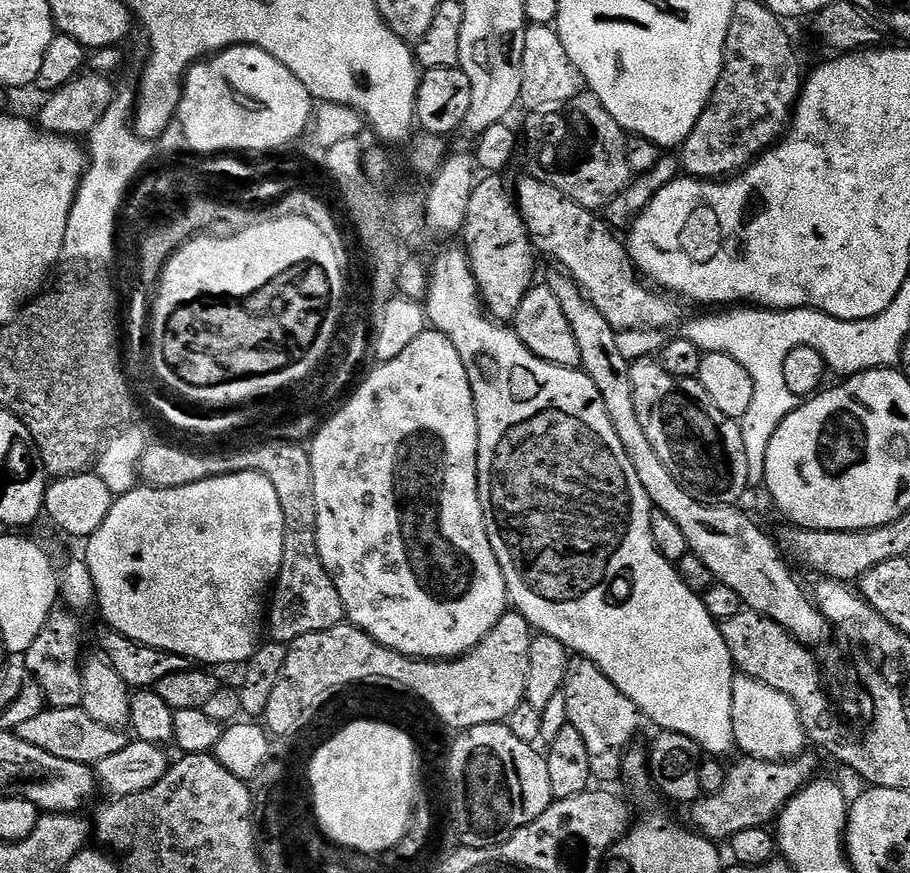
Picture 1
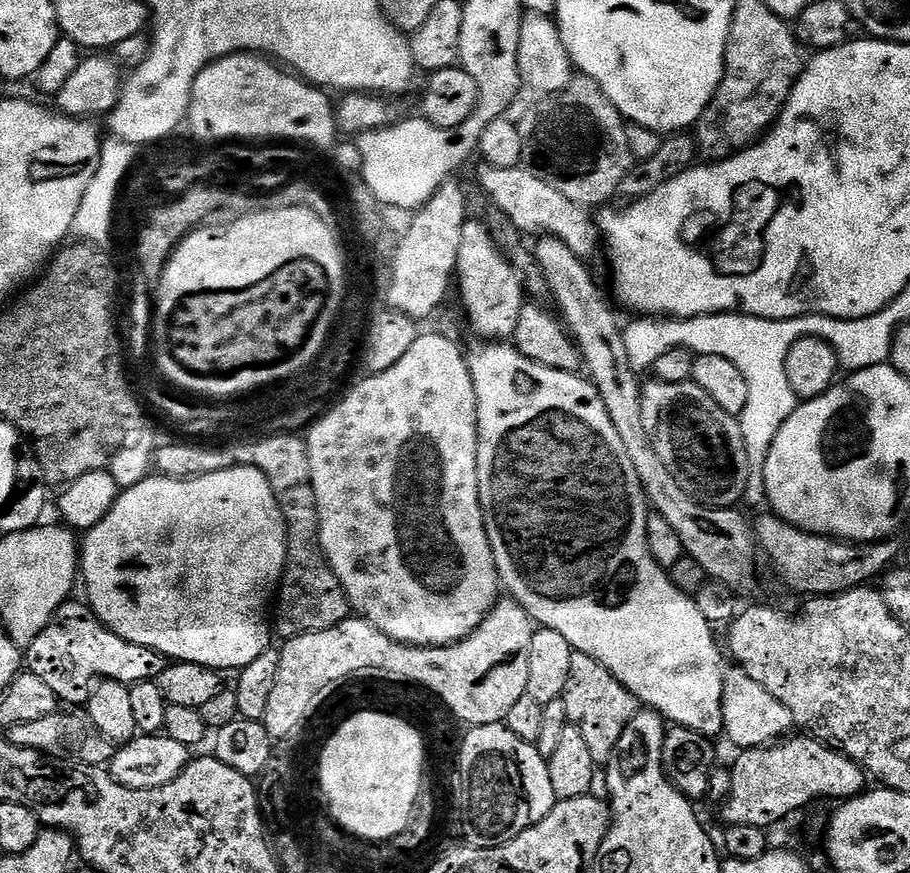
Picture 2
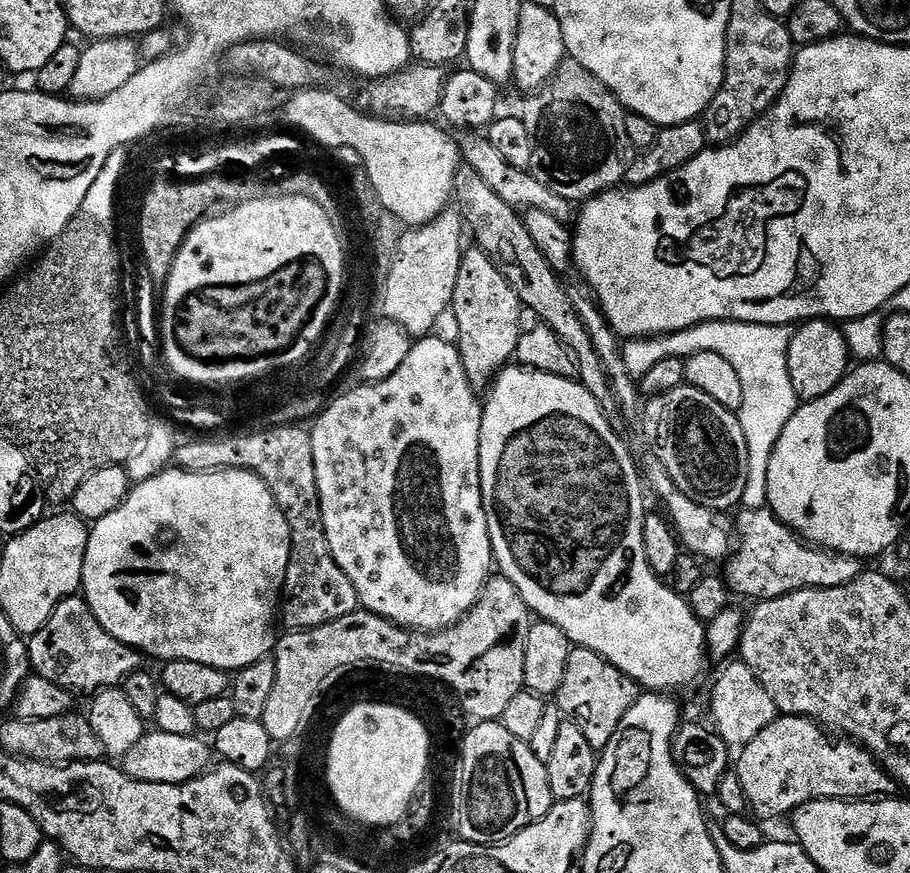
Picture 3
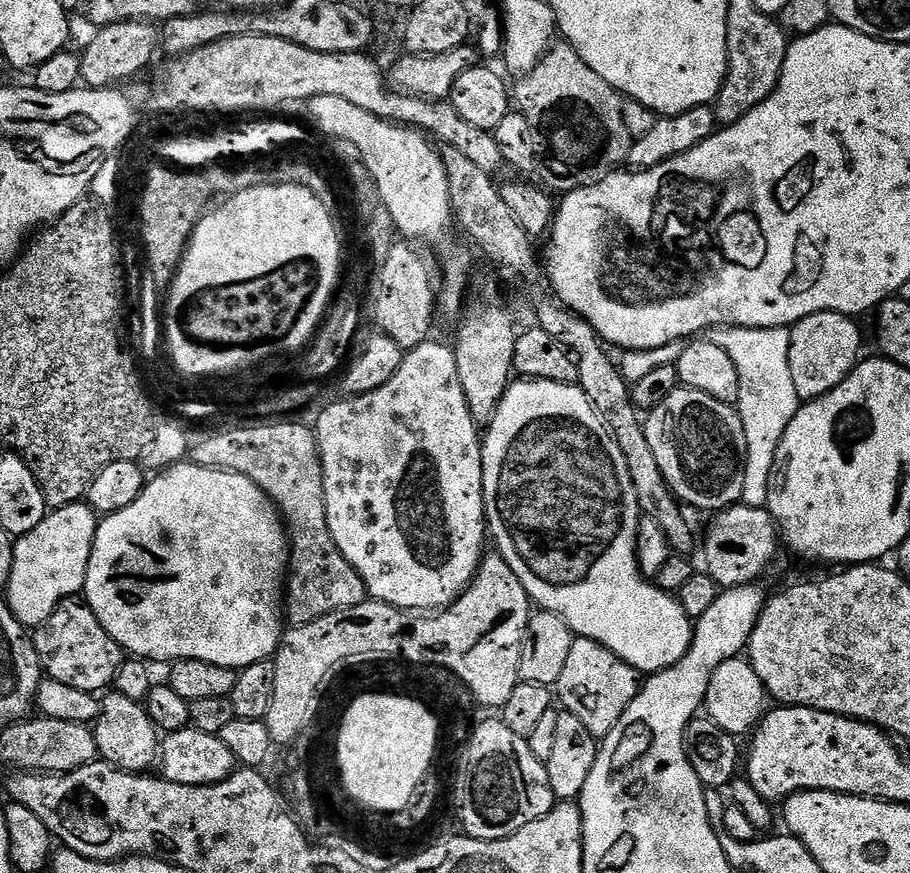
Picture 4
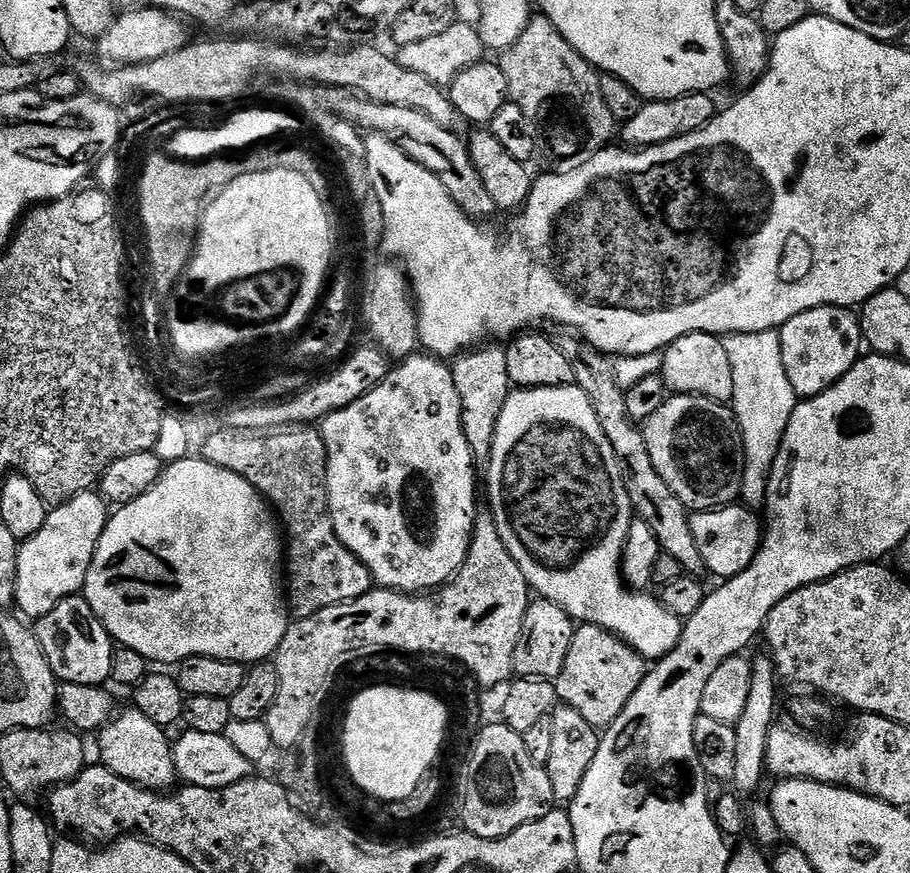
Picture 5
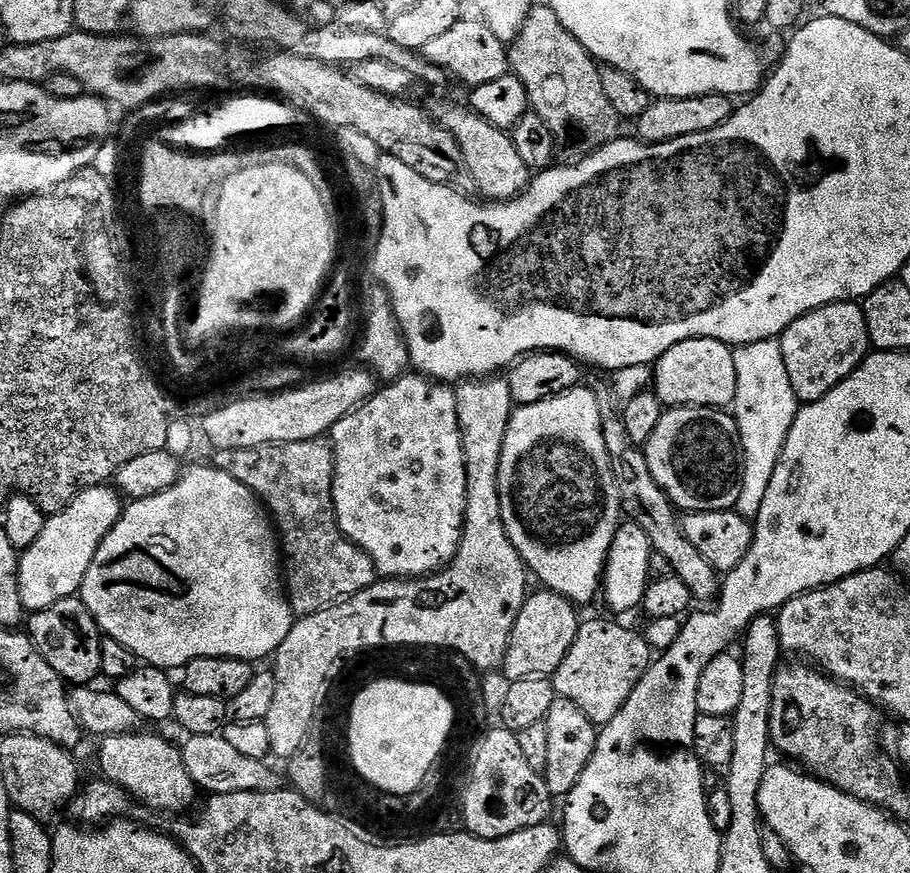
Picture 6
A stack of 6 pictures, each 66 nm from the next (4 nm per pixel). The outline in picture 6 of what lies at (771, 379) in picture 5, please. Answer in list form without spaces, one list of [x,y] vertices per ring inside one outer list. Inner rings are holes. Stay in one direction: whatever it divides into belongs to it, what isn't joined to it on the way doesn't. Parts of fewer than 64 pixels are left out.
[[[779,339],[739,345],[732,357],[736,371],[736,398],[730,408],[736,418],[744,451],[742,494],[738,494],[735,511],[755,521],[758,510],[762,510],[762,498],[766,498],[770,478],[774,478],[774,466],[782,454],[790,426],[794,426],[798,401],[794,386],[790,386],[790,374],[786,374]]]

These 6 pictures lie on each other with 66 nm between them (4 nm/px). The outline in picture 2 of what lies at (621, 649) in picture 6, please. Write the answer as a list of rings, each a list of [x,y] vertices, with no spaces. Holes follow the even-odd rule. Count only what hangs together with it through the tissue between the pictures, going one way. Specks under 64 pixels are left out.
[[[573,651],[570,658],[570,678],[566,682],[563,700],[568,723],[582,730],[582,739],[587,742],[596,765],[607,765],[618,746],[618,738],[622,738],[622,730],[626,730],[626,726],[636,717],[636,695],[622,686],[622,682],[618,682],[618,678],[614,678],[614,674],[610,674],[610,670],[602,666],[602,662],[590,658],[590,654]]]

